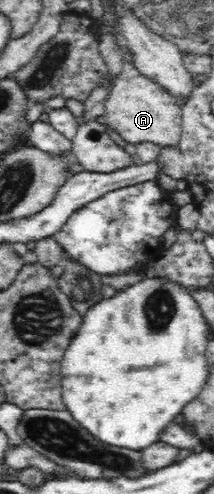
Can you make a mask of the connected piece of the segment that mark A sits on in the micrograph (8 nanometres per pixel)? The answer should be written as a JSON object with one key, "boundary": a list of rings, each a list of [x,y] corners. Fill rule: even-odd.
{"boundary":[[[124,64],[111,84],[105,100],[105,125],[115,130],[123,140],[137,144],[152,142],[159,146],[176,145],[180,141],[182,107],[177,99],[152,78],[145,77],[134,66]]]}

